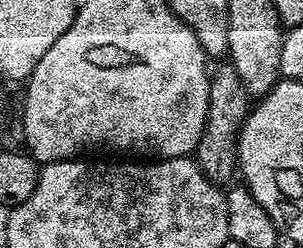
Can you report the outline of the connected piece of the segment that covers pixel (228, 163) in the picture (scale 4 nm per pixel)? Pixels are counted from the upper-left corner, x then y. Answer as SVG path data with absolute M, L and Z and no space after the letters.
M222 61L218 71L213 72L208 97L208 117L204 125L204 133L198 142L196 162L202 172L216 184L225 184L230 174L235 174L238 161L238 133L242 130L246 116L252 106L252 97L244 89L236 69L229 61Z

